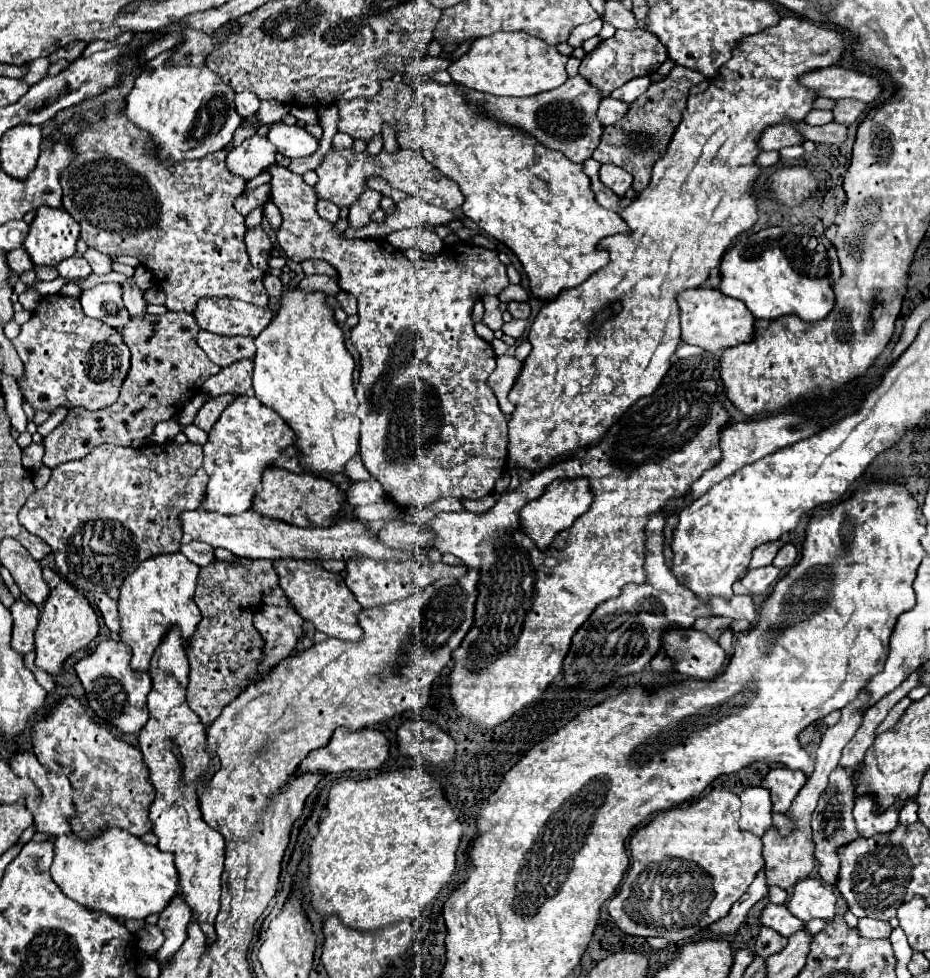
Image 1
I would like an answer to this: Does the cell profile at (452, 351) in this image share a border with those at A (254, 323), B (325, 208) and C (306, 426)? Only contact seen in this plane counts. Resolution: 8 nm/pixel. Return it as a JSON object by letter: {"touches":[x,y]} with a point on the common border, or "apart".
{"A":"apart","B":{"touches":[322,216]},"C":{"touches":[358,417]}}

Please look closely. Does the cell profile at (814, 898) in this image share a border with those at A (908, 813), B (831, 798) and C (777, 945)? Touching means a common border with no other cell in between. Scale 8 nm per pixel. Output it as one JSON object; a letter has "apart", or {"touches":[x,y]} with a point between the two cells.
{"A":"apart","B":{"touches":[824,882]},"C":"apart"}

